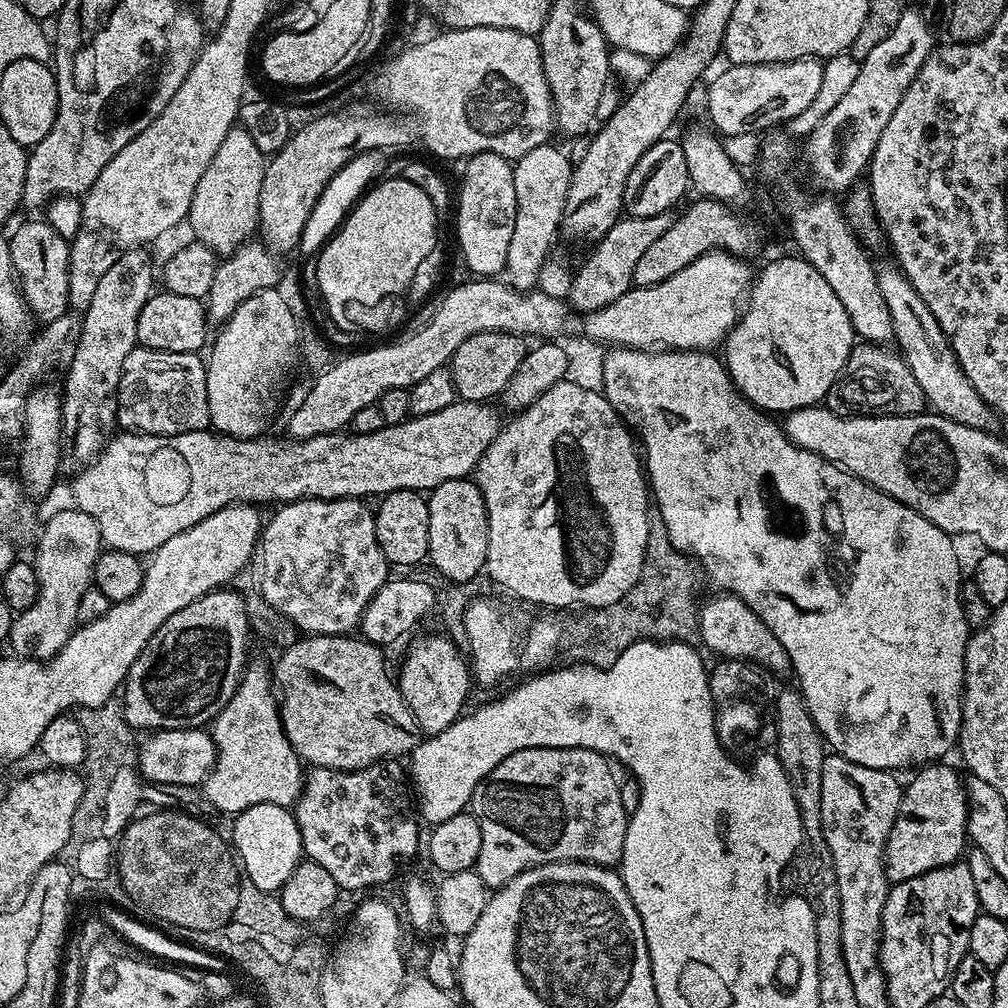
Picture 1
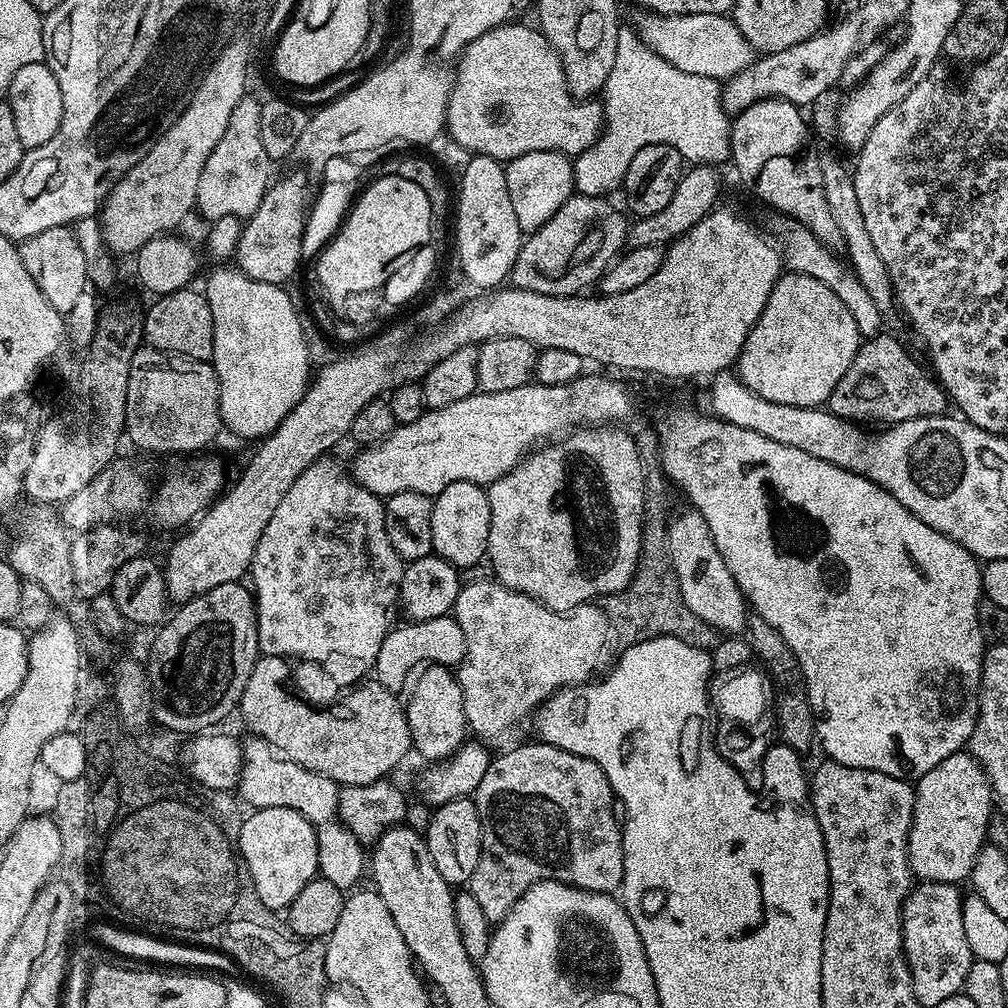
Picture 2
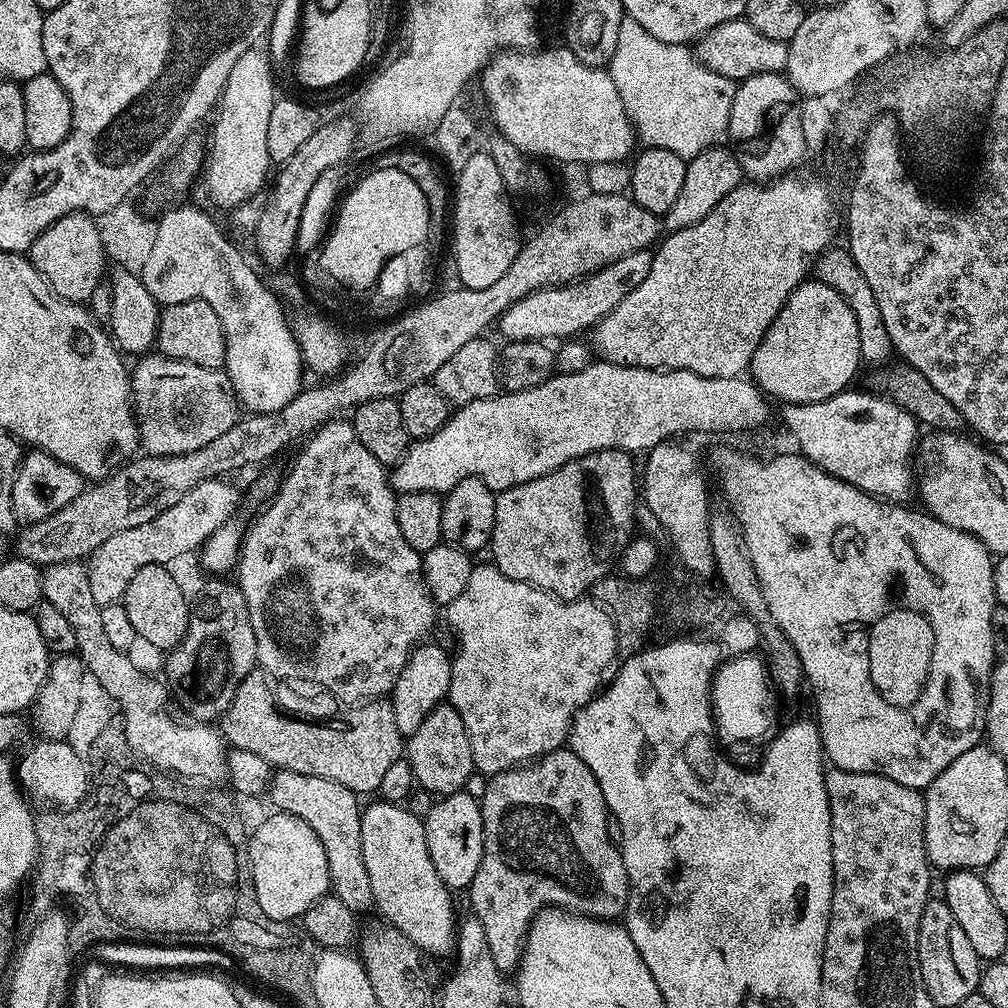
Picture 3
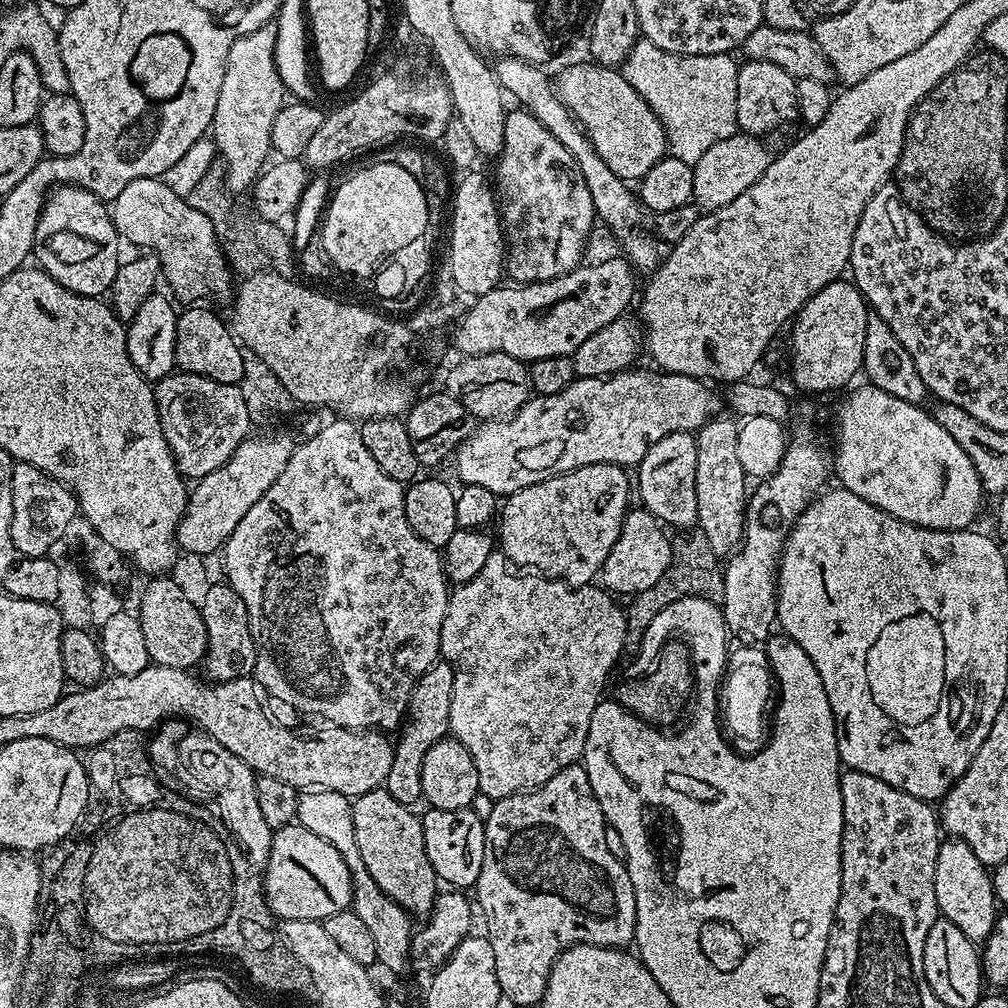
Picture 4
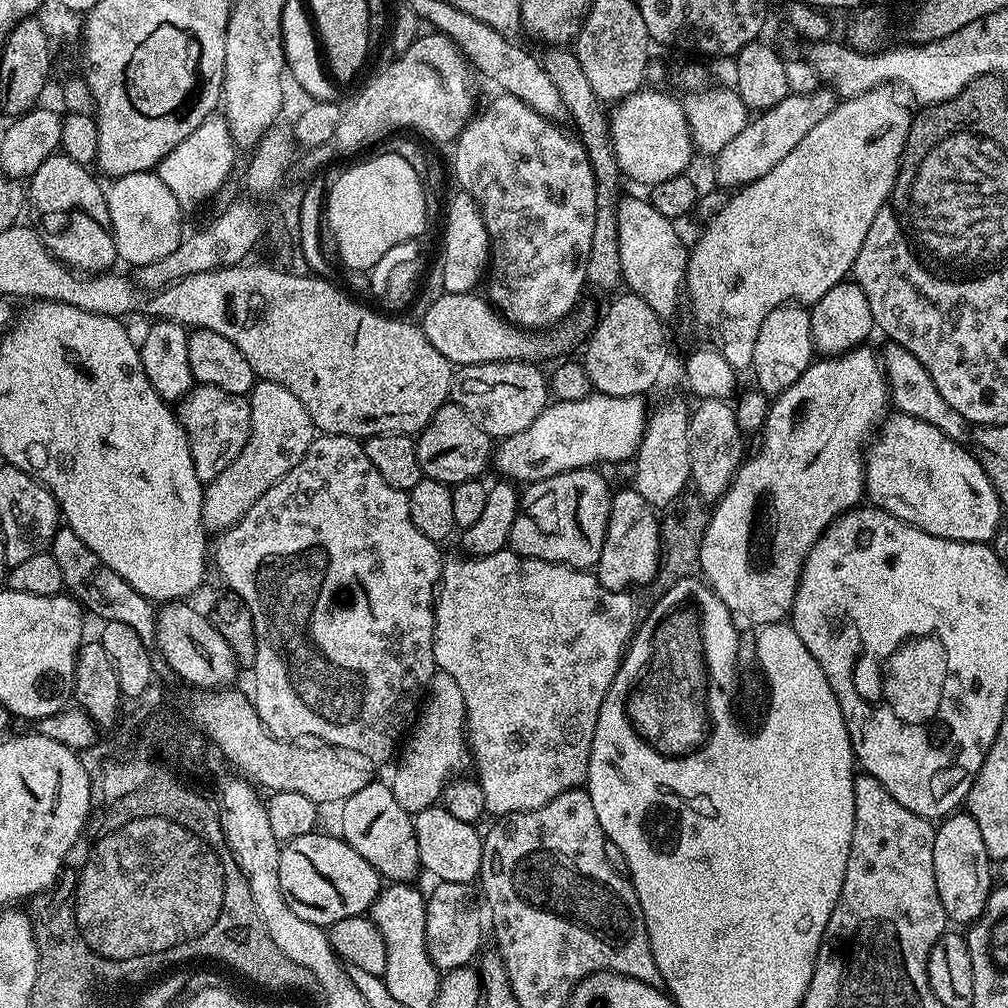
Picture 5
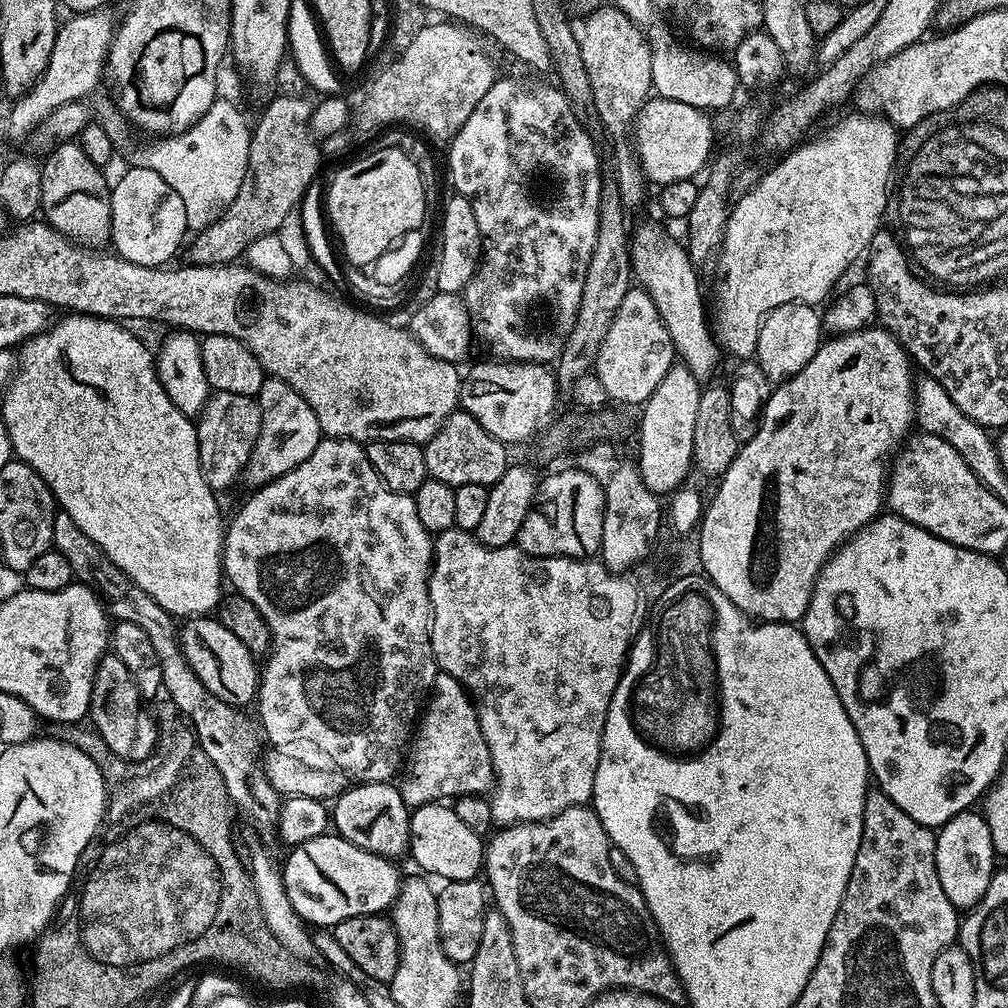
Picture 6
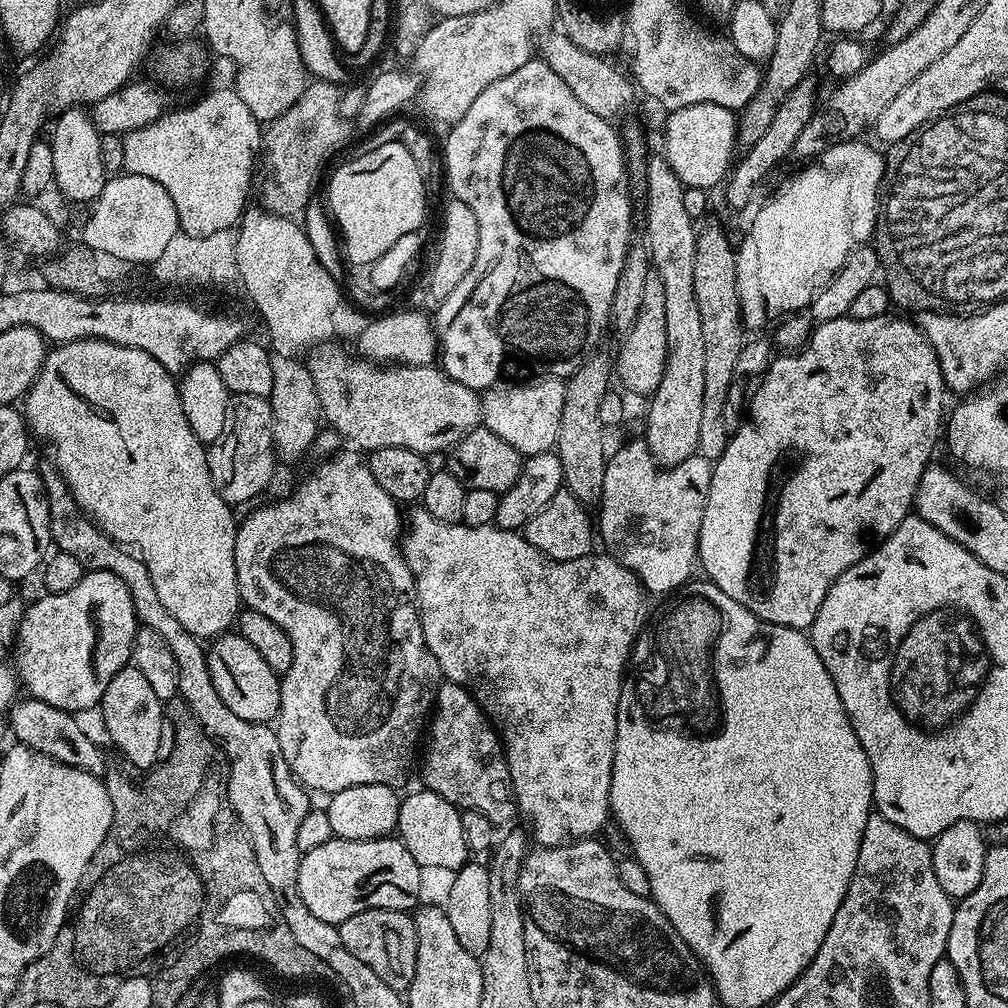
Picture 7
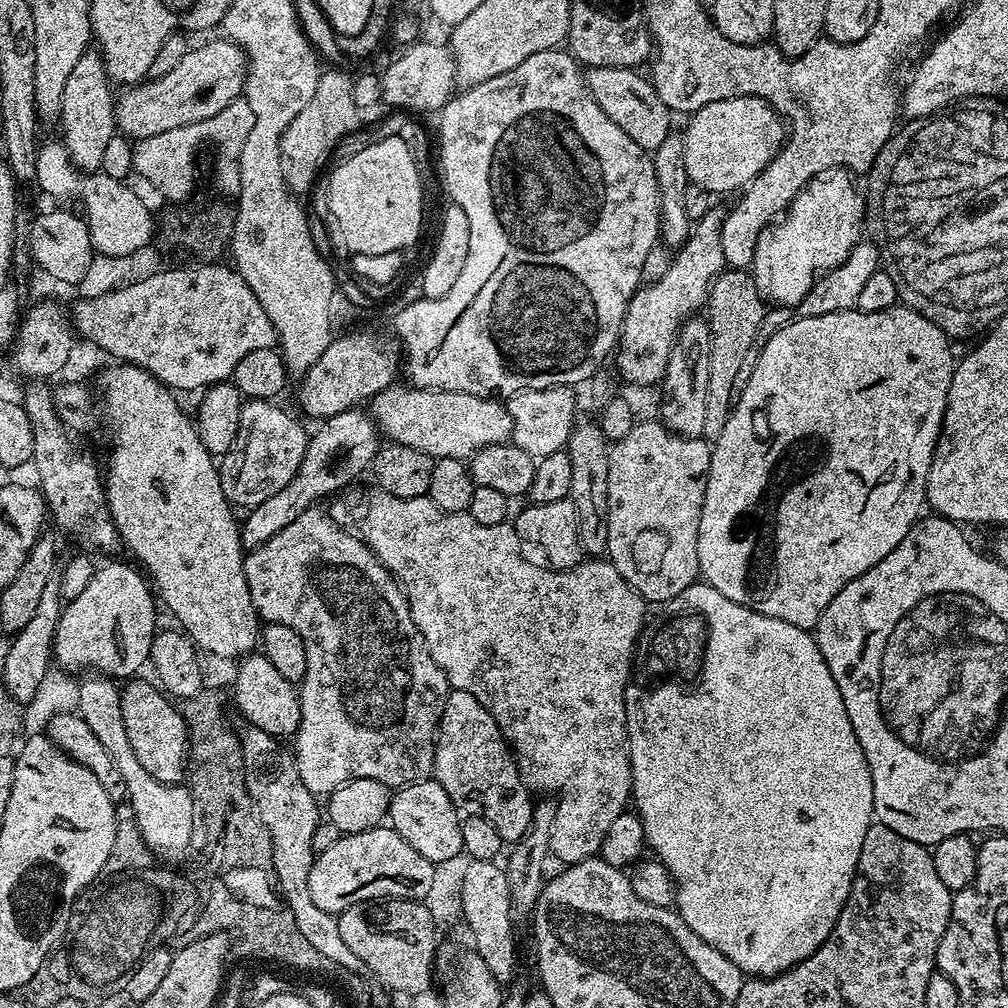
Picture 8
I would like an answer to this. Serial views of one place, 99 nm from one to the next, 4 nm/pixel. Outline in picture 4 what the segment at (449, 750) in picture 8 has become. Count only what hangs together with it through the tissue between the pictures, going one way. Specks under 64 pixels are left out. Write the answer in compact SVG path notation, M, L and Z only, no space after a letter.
M442 658L430 665L426 674L418 678L418 682L412 691L412 697L408 699L406 719L399 729L400 741L395 741L390 762L390 774L386 781L386 790L398 803L409 806L415 805L415 800L421 799L420 775L422 774L422 758L426 758L426 750L434 746L438 741L449 735L448 723L450 722L450 694L454 674L450 666Z

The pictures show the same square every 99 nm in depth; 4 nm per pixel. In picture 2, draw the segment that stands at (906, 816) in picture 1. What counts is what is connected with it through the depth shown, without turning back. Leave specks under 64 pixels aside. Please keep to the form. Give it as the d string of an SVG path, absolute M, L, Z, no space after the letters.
M961 750L950 758L938 762L934 770L926 770L920 779L915 781L914 814L912 829L908 835L908 861L912 863L912 874L917 881L929 884L955 884L960 880L967 881L972 875L974 858L978 858L978 850L988 840L988 825L994 815L994 793L988 783L988 775L984 767L972 757L972 753Z

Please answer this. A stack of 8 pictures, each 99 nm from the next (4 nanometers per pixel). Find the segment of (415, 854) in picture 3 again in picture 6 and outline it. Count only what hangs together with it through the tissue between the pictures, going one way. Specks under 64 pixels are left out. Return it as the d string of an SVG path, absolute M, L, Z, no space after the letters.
M357 783L356 788L348 788L336 800L336 808L331 809L330 820L335 831L349 840L354 846L358 846L367 852L373 852L379 856L397 858L405 855L408 848L408 835L410 834L410 822L408 821L410 809L404 803L399 787L395 783L383 784Z

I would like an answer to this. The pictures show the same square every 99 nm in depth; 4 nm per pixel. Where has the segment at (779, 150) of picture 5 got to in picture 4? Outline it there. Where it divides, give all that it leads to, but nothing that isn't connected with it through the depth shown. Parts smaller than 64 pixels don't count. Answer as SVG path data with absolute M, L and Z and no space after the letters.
M735 134L710 146L702 158L692 165L694 174L694 190L692 199L701 209L715 210L726 206L726 202L734 202L738 194L743 194L766 174L770 162L774 158L774 152L764 145L765 141L759 136L747 134Z

